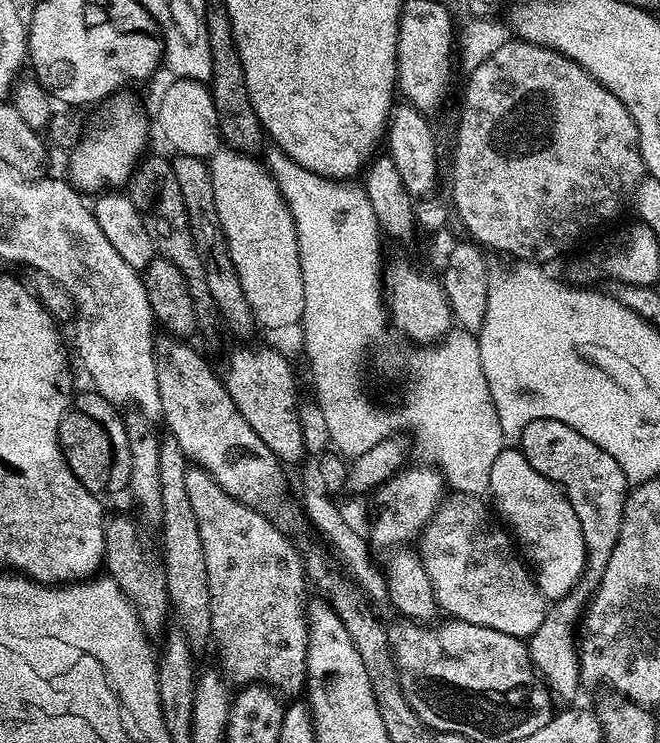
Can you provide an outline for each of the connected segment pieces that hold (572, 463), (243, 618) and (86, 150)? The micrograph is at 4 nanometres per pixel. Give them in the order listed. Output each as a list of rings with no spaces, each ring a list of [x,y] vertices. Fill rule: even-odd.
[[[550,418],[532,420],[526,430],[522,430],[521,452],[550,482],[554,482],[564,491],[564,497],[574,506],[574,514],[578,514],[578,522],[582,526],[582,538],[586,542],[586,562],[584,573],[572,591],[555,601],[549,607],[542,626],[534,635],[527,637],[528,653],[532,666],[542,677],[543,683],[564,702],[572,702],[576,691],[582,688],[580,679],[580,659],[576,657],[577,637],[574,629],[593,592],[602,582],[602,574],[606,574],[606,566],[610,562],[610,554],[614,554],[614,546],[618,546],[618,534],[622,530],[622,514],[624,504],[628,501],[630,485],[622,474],[622,466],[606,454],[606,450],[598,450],[590,438],[582,438],[578,430],[566,426],[566,422],[558,422]]]
[[[189,467],[186,494],[198,518],[206,554],[212,640],[220,651],[223,679],[232,686],[262,684],[285,697],[299,697],[308,674],[306,577],[301,553],[267,516],[230,498],[205,468]]]
[[[117,94],[107,101],[109,120],[97,132],[83,137],[71,149],[67,179],[81,194],[99,194],[109,186],[124,186],[145,155],[148,144],[148,124],[136,113],[136,100],[132,96]]]

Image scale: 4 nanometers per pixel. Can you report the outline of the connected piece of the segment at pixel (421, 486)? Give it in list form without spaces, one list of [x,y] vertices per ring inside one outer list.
[[[431,466],[419,467],[405,467],[375,489],[374,496],[380,505],[374,508],[370,520],[370,540],[373,545],[381,544],[391,549],[393,546],[411,545],[411,540],[412,543],[419,541],[420,533],[446,498],[444,477]]]

